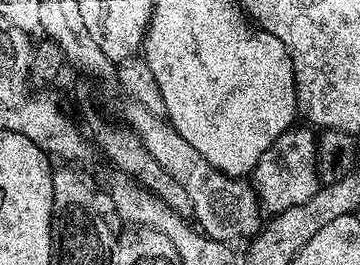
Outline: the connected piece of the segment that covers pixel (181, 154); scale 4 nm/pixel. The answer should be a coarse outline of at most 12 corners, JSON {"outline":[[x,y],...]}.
{"outline":[[136,103],[127,120],[183,183],[196,228],[252,238],[263,210],[248,180],[207,163],[164,116]]}

